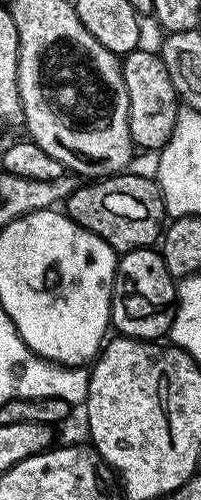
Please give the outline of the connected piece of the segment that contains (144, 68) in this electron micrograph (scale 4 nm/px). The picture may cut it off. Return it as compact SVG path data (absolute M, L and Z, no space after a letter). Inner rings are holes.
M139 48L121 59L124 88L128 92L128 128L139 151L160 152L172 140L180 101L162 57L154 50Z

